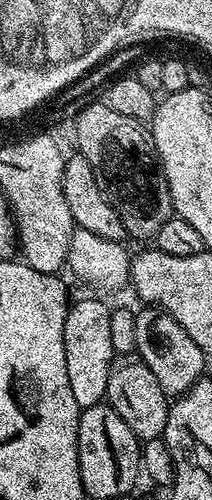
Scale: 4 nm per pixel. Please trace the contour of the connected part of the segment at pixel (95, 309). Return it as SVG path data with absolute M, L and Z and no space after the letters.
M88 297L69 308L64 328L66 347L66 375L70 375L70 391L80 406L99 405L106 397L108 372L112 366L113 351L110 343L110 315L112 309Z

